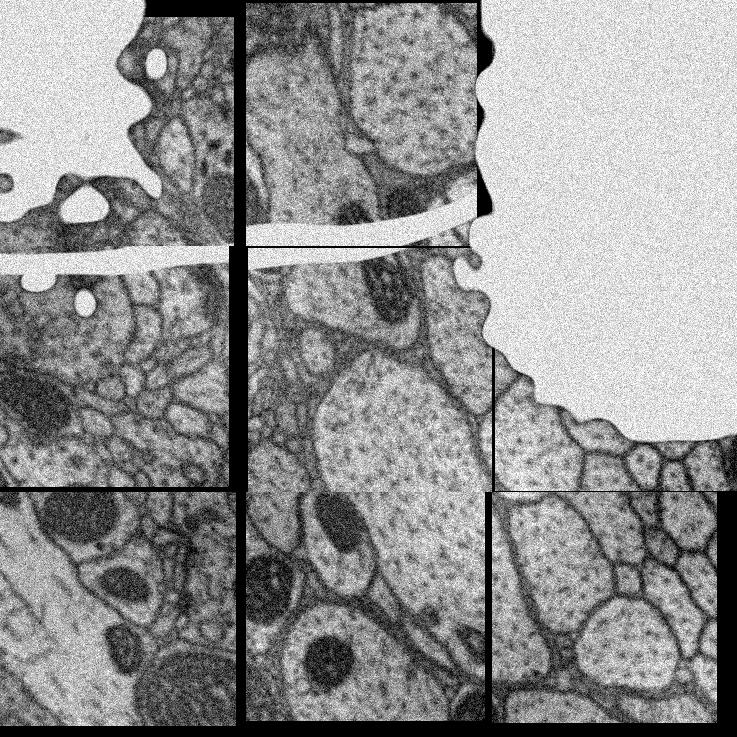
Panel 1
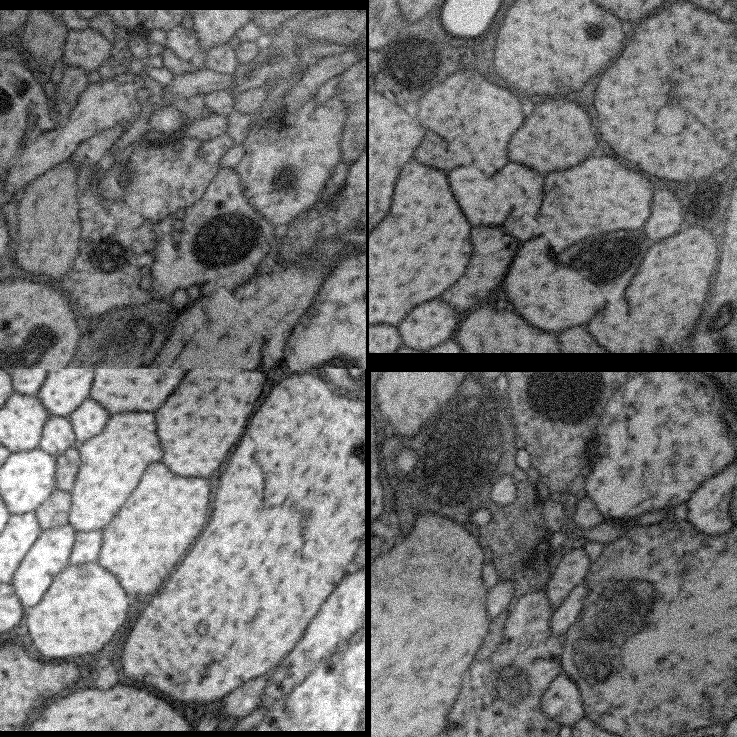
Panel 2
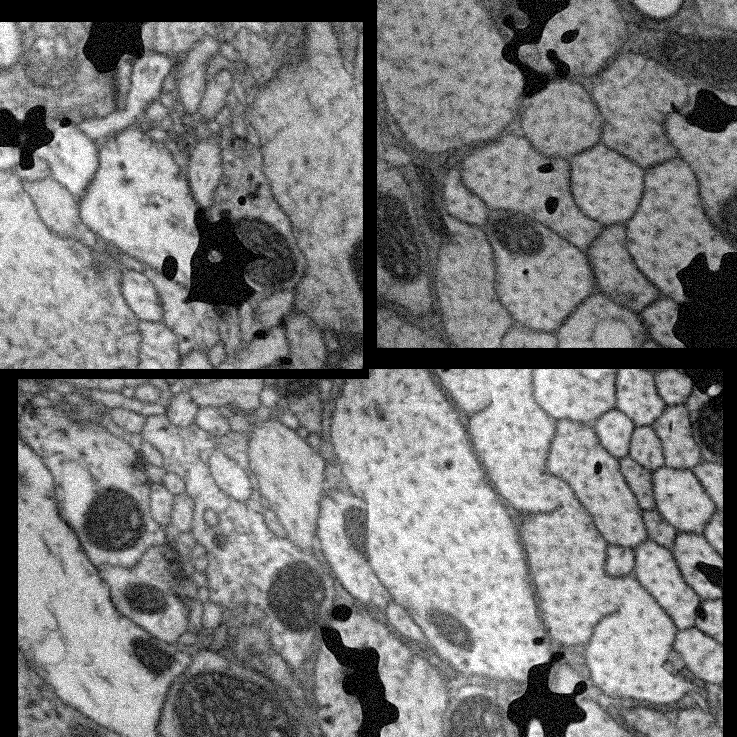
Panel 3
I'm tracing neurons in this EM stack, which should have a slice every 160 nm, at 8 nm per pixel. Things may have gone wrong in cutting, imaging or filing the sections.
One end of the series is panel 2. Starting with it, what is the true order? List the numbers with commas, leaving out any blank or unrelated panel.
2, 1, 3

